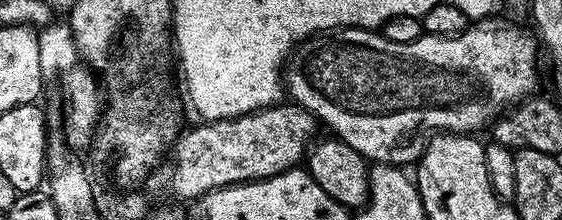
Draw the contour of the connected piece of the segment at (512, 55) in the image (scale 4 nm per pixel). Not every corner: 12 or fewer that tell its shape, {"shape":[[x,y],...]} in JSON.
{"shape":[[500,18],[389,42],[340,28],[285,92],[368,162],[479,134],[536,95],[537,40]]}

